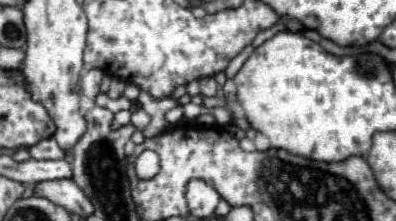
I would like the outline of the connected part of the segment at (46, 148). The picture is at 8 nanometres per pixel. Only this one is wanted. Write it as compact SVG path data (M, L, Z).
M53 138L37 142L35 146L29 148L29 152L31 152L31 158L35 160L57 160L65 156L65 152L59 148L59 144Z

